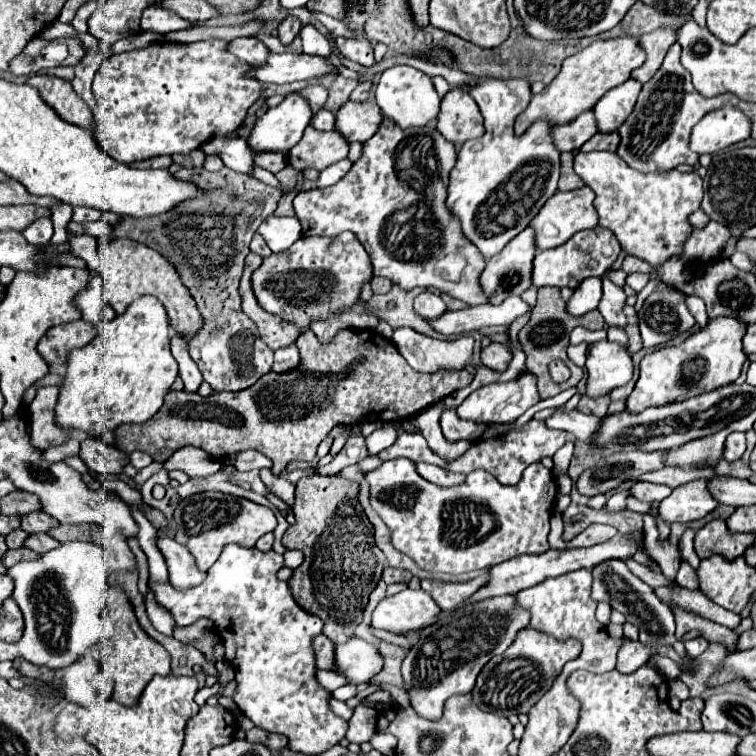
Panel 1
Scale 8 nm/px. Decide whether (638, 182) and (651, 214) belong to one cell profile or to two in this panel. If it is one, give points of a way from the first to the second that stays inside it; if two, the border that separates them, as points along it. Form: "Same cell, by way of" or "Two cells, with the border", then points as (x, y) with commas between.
Same cell, by way of (641, 199)

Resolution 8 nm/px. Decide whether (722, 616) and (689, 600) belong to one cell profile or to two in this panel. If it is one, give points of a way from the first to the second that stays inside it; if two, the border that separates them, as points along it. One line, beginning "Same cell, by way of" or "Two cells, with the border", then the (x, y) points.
Same cell, by way of (704, 608)

